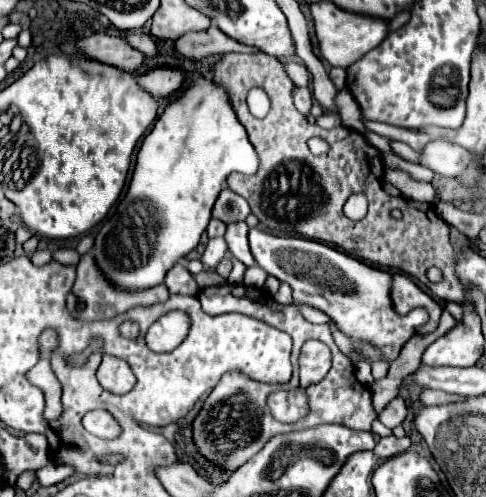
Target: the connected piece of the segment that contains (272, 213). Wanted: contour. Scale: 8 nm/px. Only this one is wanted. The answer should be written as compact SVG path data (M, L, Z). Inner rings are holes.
M230 52L214 64L212 76L218 84L222 84L228 90L236 116L246 128L248 138L260 158L258 178L246 174L230 174L226 180L228 188L246 198L252 214L260 220L260 224L266 230L278 236L296 232L300 236L332 244L344 250L346 254L356 256L358 260L382 268L394 268L420 280L440 300L464 304L464 286L456 276L456 250L448 238L448 224L432 210L432 204L414 202L402 196L394 198L382 190L384 160L378 148L370 146L360 132L352 132L350 128L338 126L332 130L322 130L314 122L310 124L308 118L294 108L294 82L288 78L282 62L274 56ZM256 86L262 88L268 94L268 98L272 98L272 108L268 116L264 116L262 120L254 118L246 106L246 92ZM312 136L324 138L330 150L322 156L314 156L306 144L306 140ZM356 192L364 192L370 202L368 214L360 222L348 220L342 212L342 206L348 200L348 196ZM394 208L402 212L400 220L390 216ZM430 266L442 270L442 284L432 284L424 276Z

